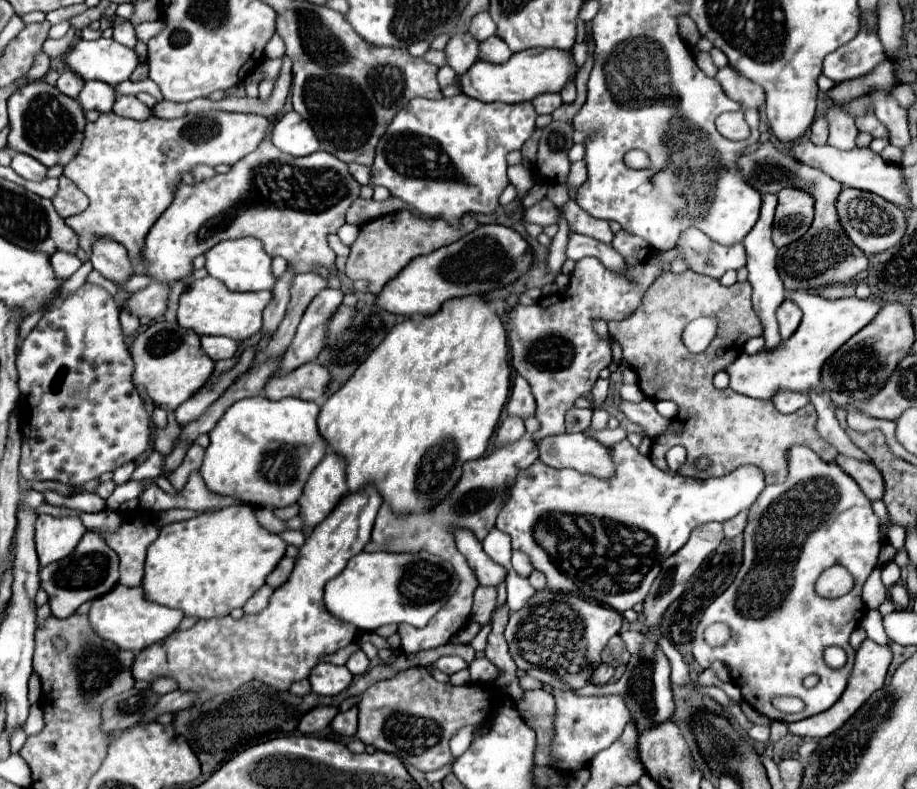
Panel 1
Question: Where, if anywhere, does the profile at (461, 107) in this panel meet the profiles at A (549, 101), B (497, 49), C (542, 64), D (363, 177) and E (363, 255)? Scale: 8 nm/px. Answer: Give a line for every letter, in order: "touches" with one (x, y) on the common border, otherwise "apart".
A: touches (534, 108)
B: apart
C: touches (494, 101)
D: touches (369, 175)
E: touches (447, 221)

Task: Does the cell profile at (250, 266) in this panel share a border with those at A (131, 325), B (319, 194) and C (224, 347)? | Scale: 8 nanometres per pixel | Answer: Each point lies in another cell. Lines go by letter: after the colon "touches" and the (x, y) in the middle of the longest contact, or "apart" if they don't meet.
A: apart
B: touches (240, 238)
C: apart

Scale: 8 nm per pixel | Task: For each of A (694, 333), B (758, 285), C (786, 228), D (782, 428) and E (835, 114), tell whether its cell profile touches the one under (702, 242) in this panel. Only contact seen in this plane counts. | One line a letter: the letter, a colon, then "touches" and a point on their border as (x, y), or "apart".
A: apart
B: touches (745, 253)
C: apart
D: touches (703, 274)
E: apart

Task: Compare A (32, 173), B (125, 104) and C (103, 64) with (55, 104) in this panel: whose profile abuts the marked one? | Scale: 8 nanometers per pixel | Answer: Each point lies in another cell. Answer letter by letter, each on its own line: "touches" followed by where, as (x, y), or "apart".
A: touches (31, 156)
B: apart
C: apart

